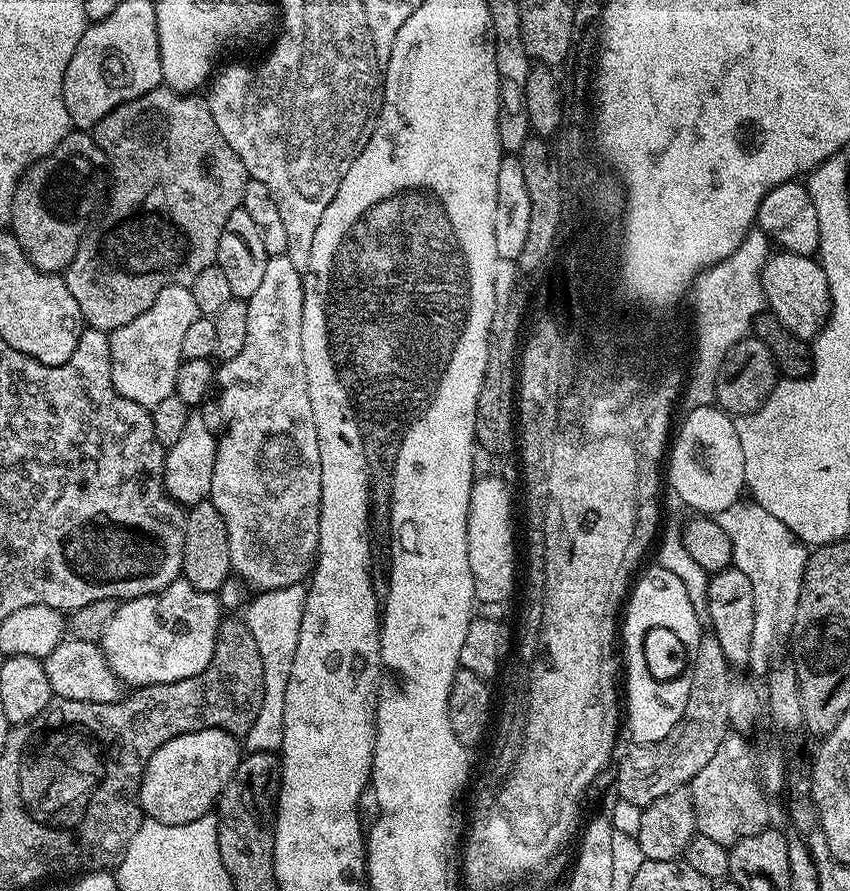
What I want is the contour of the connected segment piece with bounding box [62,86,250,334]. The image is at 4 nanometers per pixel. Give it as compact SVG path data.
M167 86L150 90L130 102L122 102L122 106L110 110L110 114L106 114L106 118L102 118L96 123L94 139L96 145L104 151L106 167L110 173L110 191L106 196L108 209L105 210L104 217L100 221L97 219L84 233L78 246L78 254L74 254L74 262L70 262L70 266L64 269L62 275L70 294L74 294L74 302L78 302L78 310L84 315L85 325L110 334L114 330L126 326L126 322L134 322L134 318L138 318L138 314L150 310L150 306L154 306L154 298L158 298L158 294L162 294L162 290L175 284L191 286L194 278L198 278L198 274L202 274L202 270L215 265L218 254L218 238L222 238L222 226L226 226L226 218L230 218L230 214L234 214L234 210L243 205L244 191L250 177L242 166L238 154L234 154L234 150L230 150L230 142L226 142L226 138L222 138L221 132L218 131L218 125L214 122L214 114L210 114L207 99L200 94L175 92Z

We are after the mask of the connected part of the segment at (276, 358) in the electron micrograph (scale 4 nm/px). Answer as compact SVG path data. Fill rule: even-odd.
M286 254L269 256L262 282L247 301L246 343L242 346L242 354L223 361L218 368L218 384L224 387L220 412L225 424L224 433L221 431L216 441L210 499L218 514L222 514L222 522L226 522L233 573L256 592L304 584L315 565L320 545L322 462L318 454L314 410L310 410L306 386L306 362L302 362L303 301L301 269L296 268Z

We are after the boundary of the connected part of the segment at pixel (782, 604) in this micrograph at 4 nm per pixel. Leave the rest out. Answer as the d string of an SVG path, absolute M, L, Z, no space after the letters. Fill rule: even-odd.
M741 498L734 506L715 513L714 518L730 538L732 564L738 570L742 570L742 574L750 578L750 586L754 586L754 636L750 638L747 667L753 668L760 678L764 678L773 667L772 655L776 652L776 645L779 644L780 639L783 637L785 639L791 633L794 614L797 612L798 594L801 593L802 578L805 576L805 566L810 552L807 545L804 545L788 526L778 522L778 518L770 514L770 510L764 510L764 516L768 516L764 524L760 524L760 520L750 520L749 517L756 516L756 512L760 512L761 508L762 506L755 500ZM736 512L740 512L740 516L744 516L744 521L750 520L750 523L740 524Z

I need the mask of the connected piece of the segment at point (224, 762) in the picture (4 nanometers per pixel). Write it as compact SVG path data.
M207 728L170 738L150 758L140 783L140 811L149 820L178 826L203 818L215 809L226 782L238 770L242 744L225 728Z

